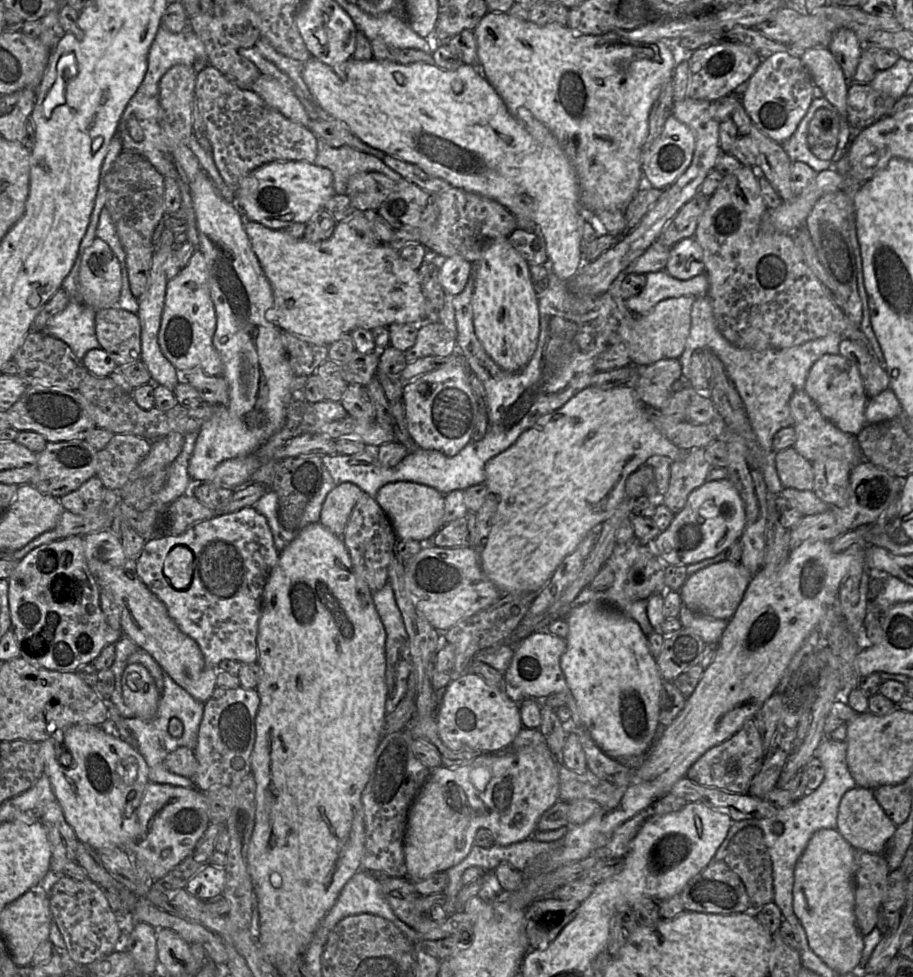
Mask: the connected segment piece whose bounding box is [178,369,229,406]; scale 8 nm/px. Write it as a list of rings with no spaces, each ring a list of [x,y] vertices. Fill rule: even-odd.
[[[191,369],[185,372],[178,370],[178,379],[181,383],[189,383],[193,386],[199,392],[203,402],[227,406],[229,385],[223,375],[209,376],[200,369]]]

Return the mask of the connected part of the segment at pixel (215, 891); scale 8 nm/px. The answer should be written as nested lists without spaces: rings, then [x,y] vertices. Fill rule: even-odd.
[[[210,863],[188,881],[185,889],[197,898],[208,900],[220,896],[224,885],[225,869]]]

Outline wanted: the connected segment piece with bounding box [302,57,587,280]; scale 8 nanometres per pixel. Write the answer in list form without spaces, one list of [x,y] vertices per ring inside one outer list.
[[[310,57],[304,63],[302,77],[311,92],[312,101],[328,113],[344,121],[350,130],[363,142],[386,154],[419,166],[426,173],[447,181],[452,187],[492,198],[503,204],[514,215],[527,216],[535,222],[545,240],[548,261],[555,275],[561,280],[571,280],[579,272],[584,264],[582,231],[587,221],[585,221],[582,215],[582,208],[586,209],[586,207],[581,202],[581,189],[575,170],[550,131],[534,118],[529,111],[520,111],[516,115],[510,112],[501,96],[484,77],[478,67],[462,63],[455,69],[444,70],[435,64],[424,62],[404,65],[396,61],[376,60],[374,58],[370,60],[350,58],[339,65],[329,66],[314,57]]]

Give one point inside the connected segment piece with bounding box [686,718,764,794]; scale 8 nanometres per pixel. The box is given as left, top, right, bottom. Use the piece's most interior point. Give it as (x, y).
(731, 765)

